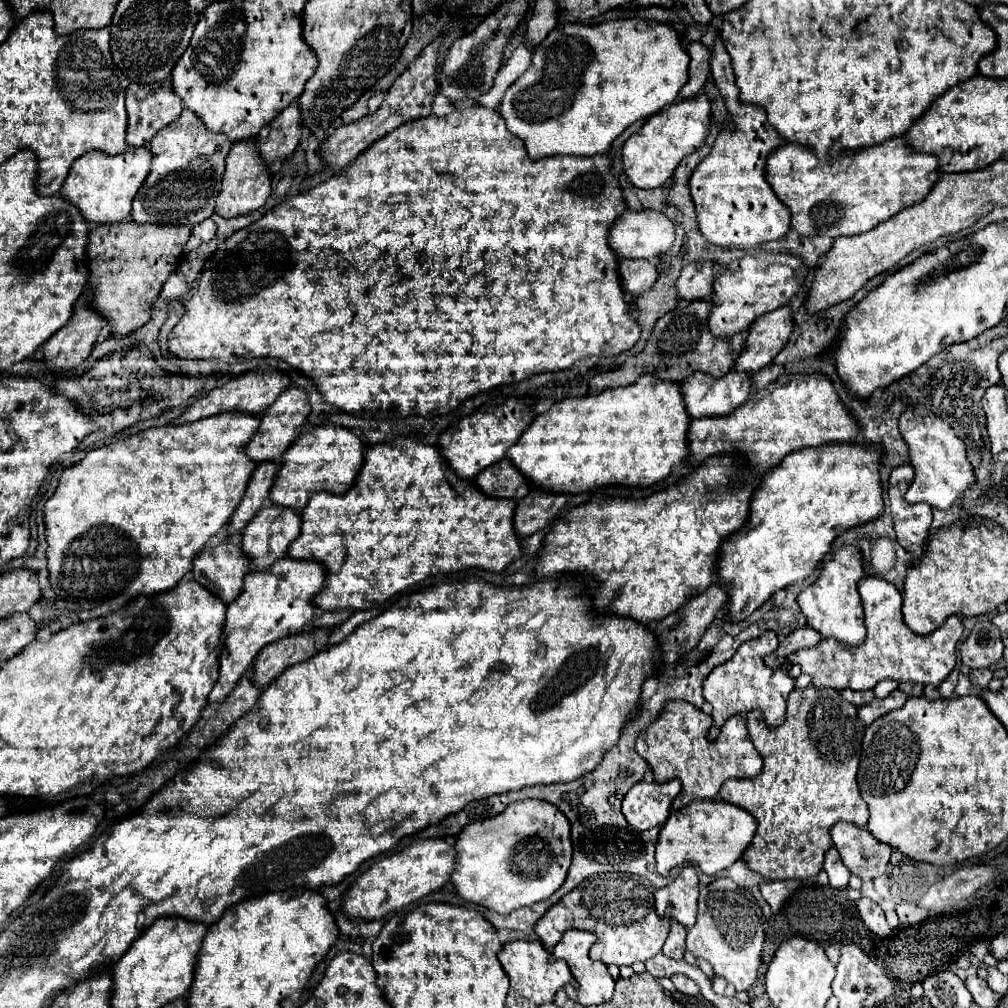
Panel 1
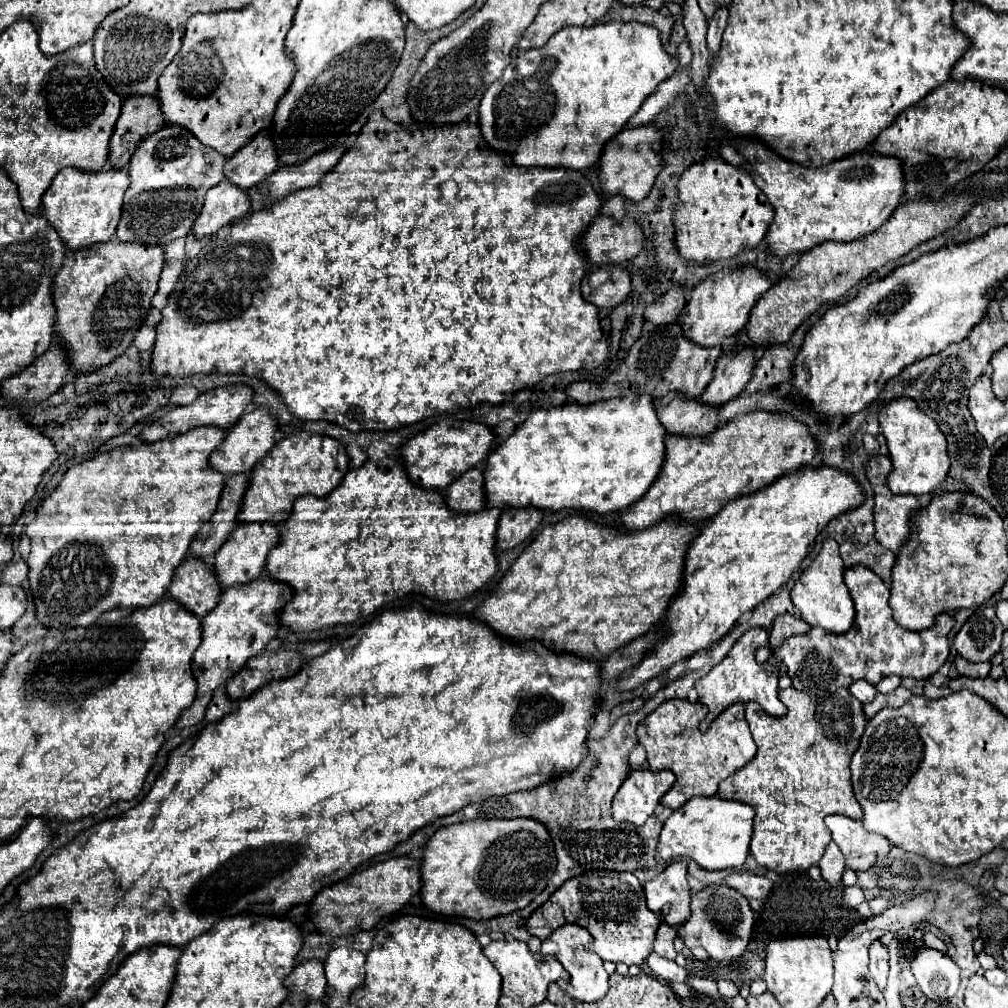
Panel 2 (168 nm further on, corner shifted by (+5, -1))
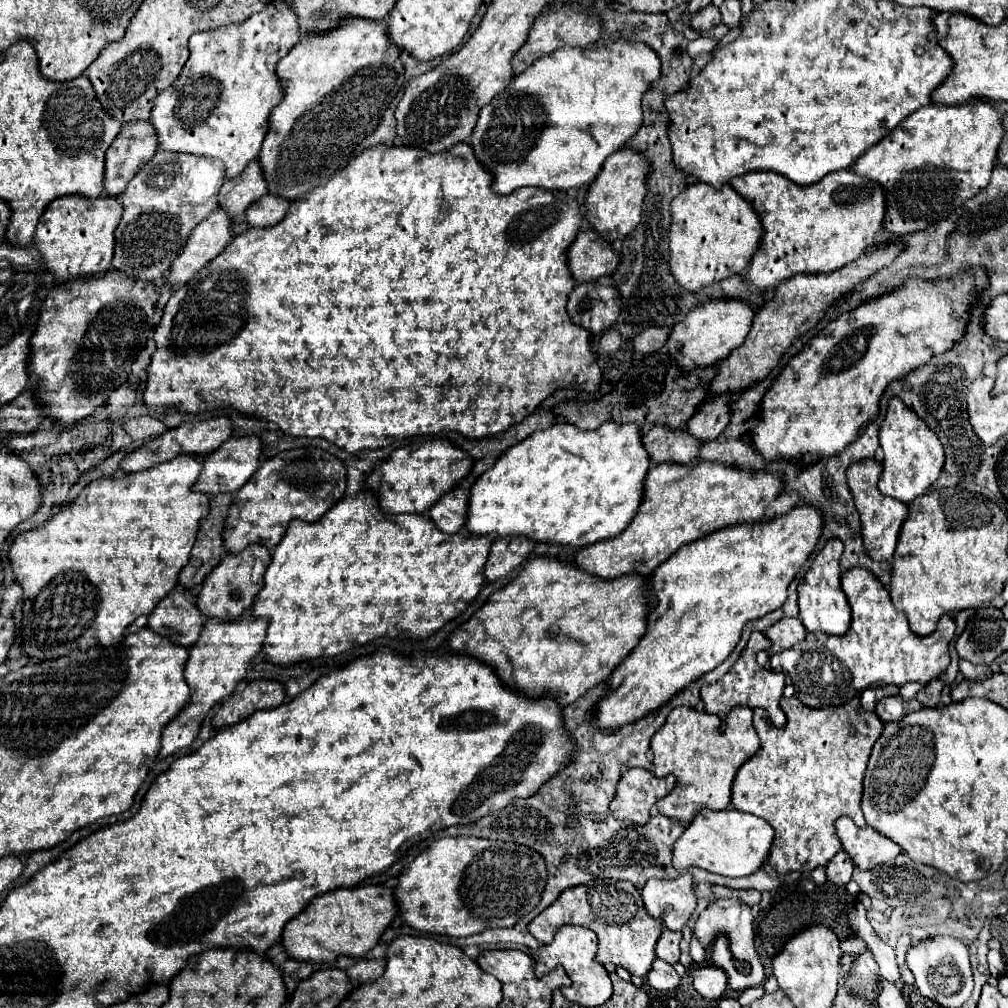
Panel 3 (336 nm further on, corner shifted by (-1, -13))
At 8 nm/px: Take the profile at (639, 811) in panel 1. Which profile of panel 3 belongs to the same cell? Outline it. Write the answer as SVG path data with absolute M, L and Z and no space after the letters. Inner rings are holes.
M628 769L616 789L616 797L610 803L610 813L618 821L632 821L636 825L646 825L652 817L650 811L670 793L666 779L658 779L646 769Z

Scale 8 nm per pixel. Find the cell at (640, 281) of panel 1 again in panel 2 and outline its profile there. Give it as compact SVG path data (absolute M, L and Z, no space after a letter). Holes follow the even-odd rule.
M604 265L602 269L610 273L608 281L596 289L590 287L588 281L582 281L582 297L600 309L614 309L630 293L630 275L626 273L626 269L620 269L616 265Z

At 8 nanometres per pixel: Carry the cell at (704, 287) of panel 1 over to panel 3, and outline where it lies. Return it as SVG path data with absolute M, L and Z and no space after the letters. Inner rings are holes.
M652 325L648 329L644 329L642 333L638 333L634 337L634 349L642 355L650 355L650 353L656 353L662 349L662 345L666 343L670 335L670 327L658 327L658 325Z

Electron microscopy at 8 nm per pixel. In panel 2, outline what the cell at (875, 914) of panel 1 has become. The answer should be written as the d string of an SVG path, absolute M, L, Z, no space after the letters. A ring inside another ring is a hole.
M874 941L870 947L870 975L878 989L884 991L888 981L888 949L880 941Z

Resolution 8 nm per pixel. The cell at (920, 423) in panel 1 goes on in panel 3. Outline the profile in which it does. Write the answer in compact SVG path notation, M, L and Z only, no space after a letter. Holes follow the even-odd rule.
M890 399L888 403L888 413L880 427L880 445L884 449L884 471L878 481L878 489L882 495L894 497L906 505L928 493L944 469L946 457L940 439L900 399Z

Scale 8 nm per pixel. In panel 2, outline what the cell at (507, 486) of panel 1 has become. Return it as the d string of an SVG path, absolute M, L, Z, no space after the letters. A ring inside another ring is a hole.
M470 469L470 473L464 473L444 493L446 501L450 501L450 509L456 513L476 513L486 507L484 477L480 469Z

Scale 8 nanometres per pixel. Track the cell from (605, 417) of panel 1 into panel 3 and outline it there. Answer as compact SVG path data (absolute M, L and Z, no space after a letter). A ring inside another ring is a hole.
M606 421L594 431L578 429L572 423L556 423L548 429L534 431L524 441L510 447L498 457L492 469L476 479L466 529L480 535L524 535L536 541L574 547L616 537L638 513L650 463L650 455L644 449L640 427L636 423L618 425Z

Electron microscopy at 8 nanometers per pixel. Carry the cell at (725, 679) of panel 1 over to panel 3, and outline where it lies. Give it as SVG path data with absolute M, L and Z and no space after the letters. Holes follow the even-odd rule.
M754 631L750 635L750 641L748 641L746 649L742 651L738 661L734 663L734 667L720 681L716 681L714 685L702 685L702 701L704 701L708 713L714 713L714 715L718 715L724 721L724 717L738 705L744 705L744 707L750 707L750 709L762 707L770 715L770 721L776 727L784 727L786 725L786 715L780 709L780 699L783 697L785 687L785 675L767 670L756 663L756 653L770 649L770 645L772 643L770 643L770 639L764 633Z

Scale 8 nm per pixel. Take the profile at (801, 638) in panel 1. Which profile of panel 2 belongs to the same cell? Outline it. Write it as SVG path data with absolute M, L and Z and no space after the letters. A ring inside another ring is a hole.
M778 615L774 617L774 625L770 629L770 647L776 649L778 645L782 645L784 639L792 637L792 635L804 635L810 629L810 625L806 625L802 619L794 617L794 615Z

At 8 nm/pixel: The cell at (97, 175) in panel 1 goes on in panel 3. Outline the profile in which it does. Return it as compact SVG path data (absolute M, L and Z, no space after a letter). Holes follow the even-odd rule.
M78 195L58 197L40 217L34 247L42 253L56 281L68 281L78 275L98 275L112 267L114 231L122 217L122 203L116 197L86 199Z

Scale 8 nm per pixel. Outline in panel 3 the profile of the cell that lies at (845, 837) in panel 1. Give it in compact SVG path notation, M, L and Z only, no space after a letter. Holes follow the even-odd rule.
M840 817L836 821L836 835L842 843L842 849L862 871L894 861L900 853L900 847L894 841L882 833L876 833L872 827L856 827L848 817Z

